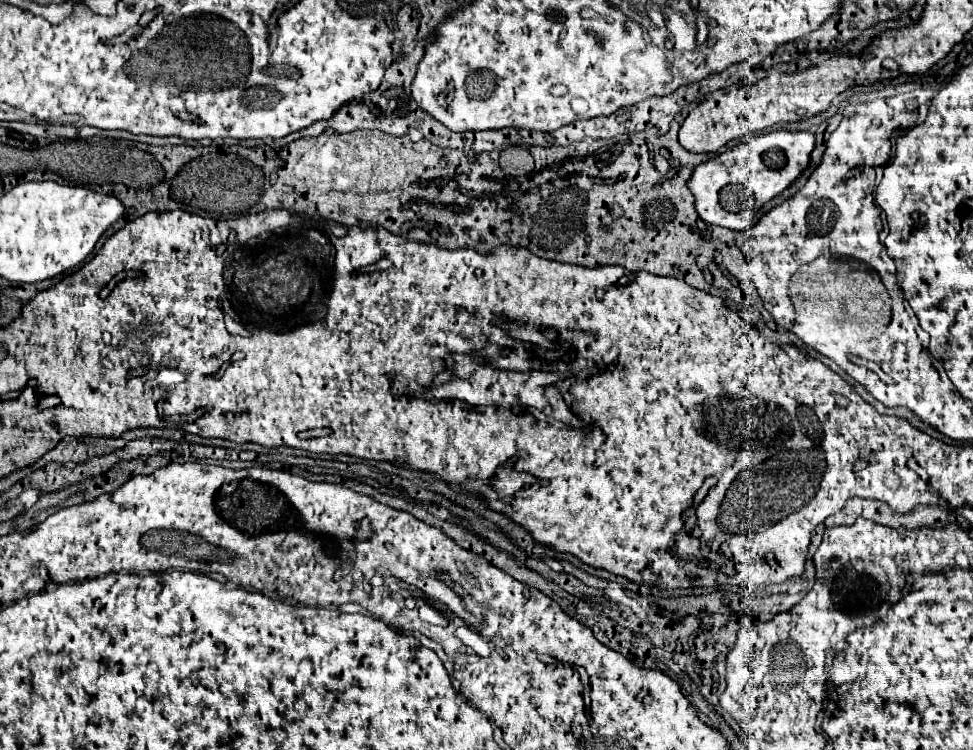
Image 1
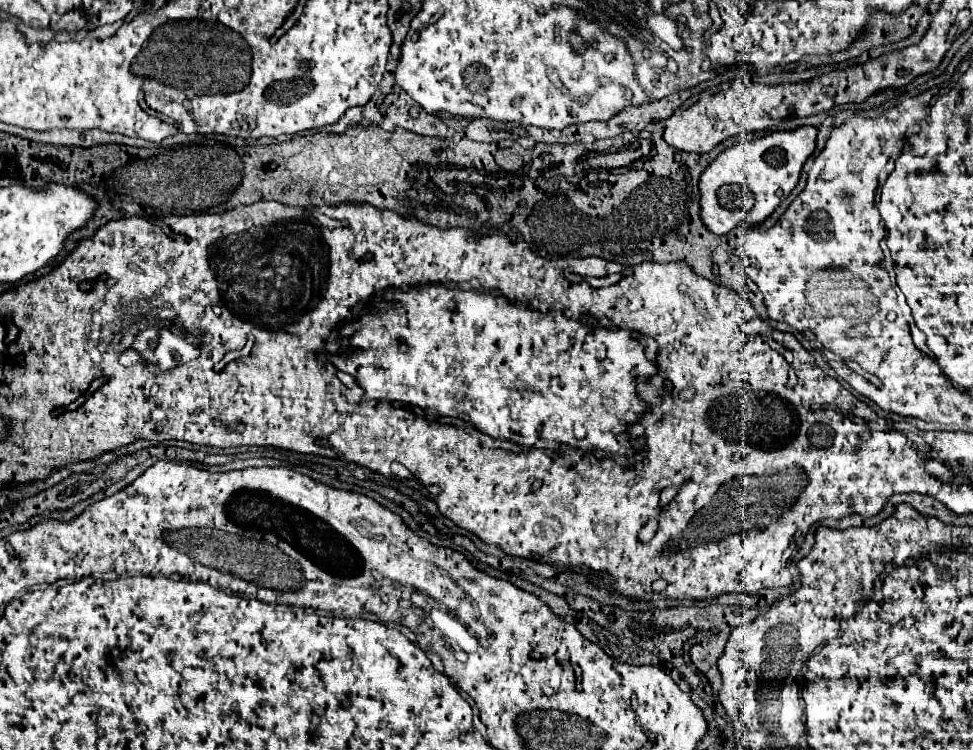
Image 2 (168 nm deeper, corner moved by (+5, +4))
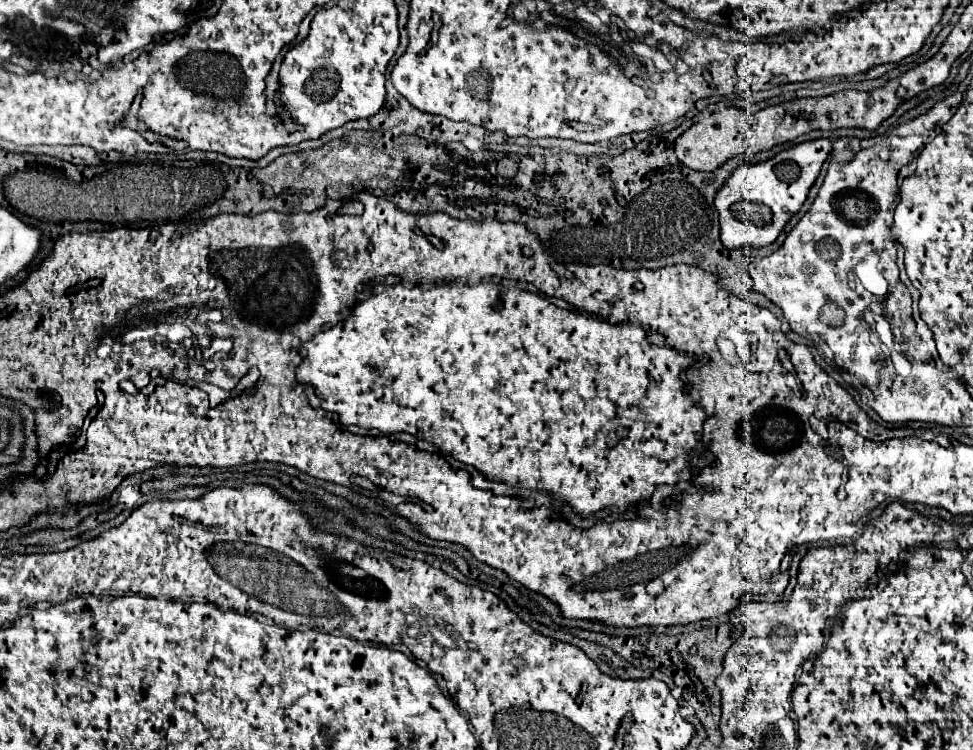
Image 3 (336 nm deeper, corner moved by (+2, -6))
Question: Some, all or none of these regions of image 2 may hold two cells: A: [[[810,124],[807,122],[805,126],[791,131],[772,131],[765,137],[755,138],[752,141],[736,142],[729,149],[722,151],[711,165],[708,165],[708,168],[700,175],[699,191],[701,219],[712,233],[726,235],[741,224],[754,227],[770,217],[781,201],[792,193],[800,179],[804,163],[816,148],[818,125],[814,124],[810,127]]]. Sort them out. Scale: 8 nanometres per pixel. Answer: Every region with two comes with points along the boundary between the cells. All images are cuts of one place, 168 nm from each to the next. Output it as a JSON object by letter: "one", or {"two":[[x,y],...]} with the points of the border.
{"A":"one"}

